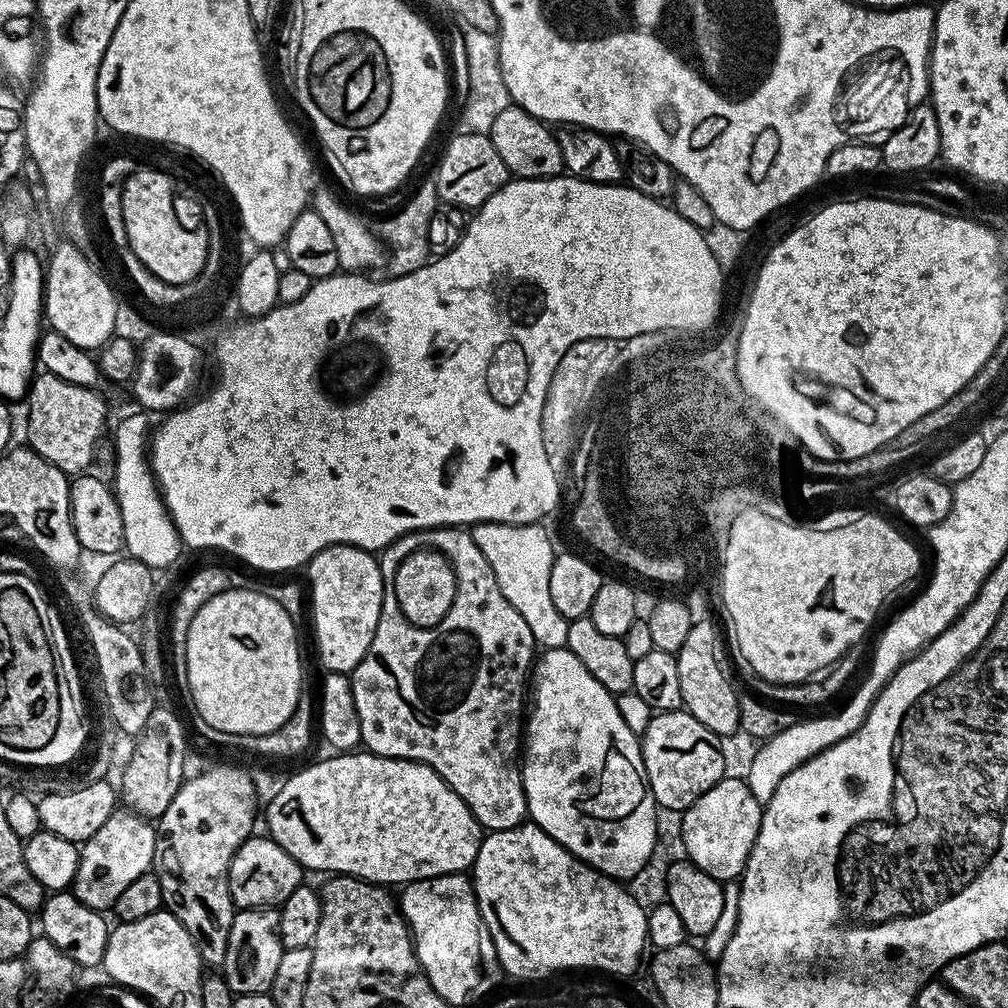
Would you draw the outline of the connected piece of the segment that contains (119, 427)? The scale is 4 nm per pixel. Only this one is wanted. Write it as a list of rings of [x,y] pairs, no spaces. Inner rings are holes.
[[[139,415],[124,416],[116,424],[114,491],[122,510],[127,555],[153,570],[159,570],[170,567],[179,558],[182,541],[176,523],[168,515],[168,508],[164,505],[164,498],[150,467],[149,417]]]

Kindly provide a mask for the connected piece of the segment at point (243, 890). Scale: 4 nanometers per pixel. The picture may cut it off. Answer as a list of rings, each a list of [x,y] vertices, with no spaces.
[[[253,834],[242,842],[242,846],[234,854],[228,867],[228,889],[232,895],[232,903],[237,909],[270,908],[279,906],[305,879],[305,869],[300,867],[278,842],[274,842],[267,834]]]

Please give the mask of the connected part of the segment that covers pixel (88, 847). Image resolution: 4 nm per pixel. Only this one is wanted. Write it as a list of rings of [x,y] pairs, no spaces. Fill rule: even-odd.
[[[129,810],[113,812],[106,822],[102,822],[98,834],[79,845],[80,861],[76,877],[72,879],[72,895],[101,914],[107,913],[107,908],[108,911],[115,909],[122,890],[152,868],[157,835],[157,829],[143,816]]]

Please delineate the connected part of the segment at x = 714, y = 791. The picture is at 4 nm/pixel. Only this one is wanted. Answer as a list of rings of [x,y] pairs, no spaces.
[[[725,775],[706,794],[702,794],[688,808],[680,820],[680,840],[684,843],[683,855],[697,864],[710,878],[721,882],[736,882],[744,874],[750,850],[758,838],[762,801],[754,798],[747,779]]]

